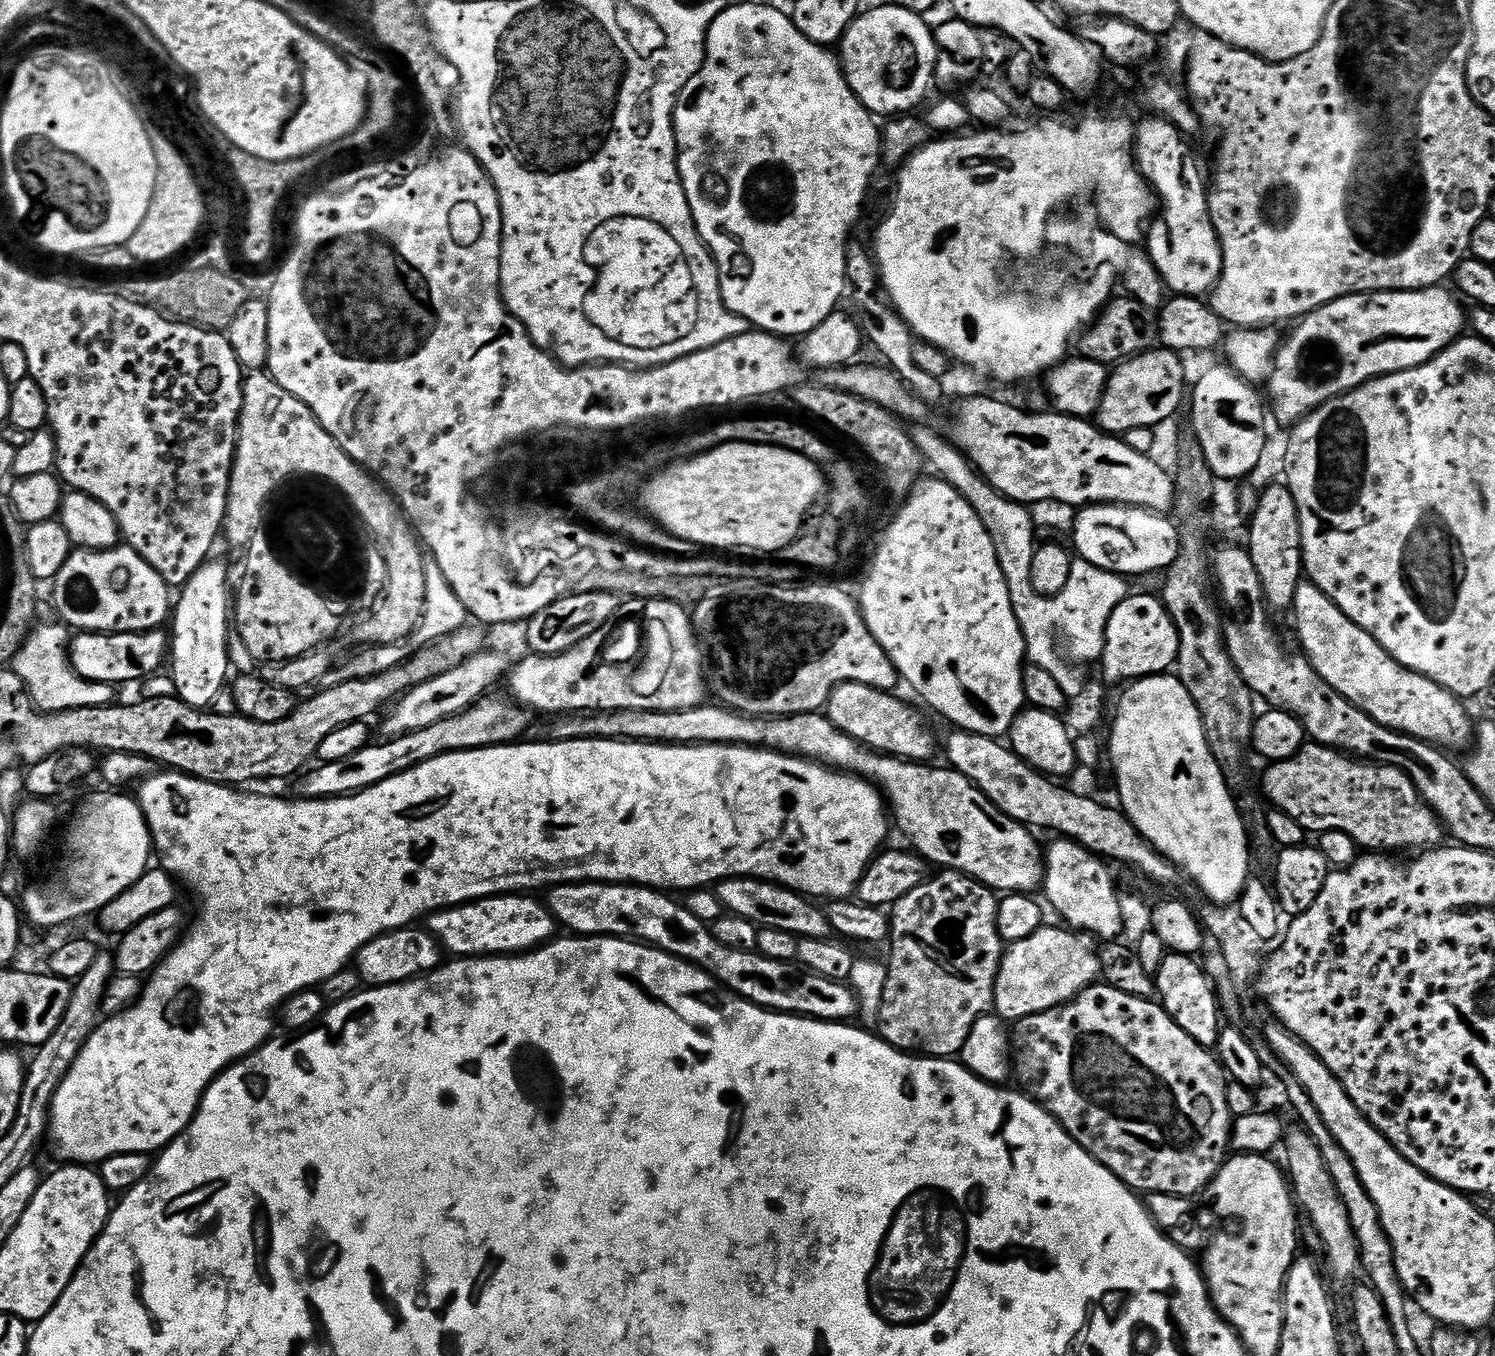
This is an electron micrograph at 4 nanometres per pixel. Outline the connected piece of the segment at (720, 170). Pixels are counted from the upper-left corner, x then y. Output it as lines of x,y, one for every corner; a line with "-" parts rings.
729,3
722,10
722,14
714,18
710,26
704,64
698,70
698,74
694,74
690,82
686,82
672,119
676,131
676,161
680,167
680,181
698,234
702,242
708,246
708,251
712,253
716,266
720,269
720,293
724,304
734,314
747,320
753,329
770,332
773,336
781,338
807,336
841,307
840,299
843,296
845,298
848,283
848,235
860,220
860,207
868,196
872,175
875,174
876,167
879,169
882,164
881,125
877,117
869,112
854,94
854,90
850,90
844,71
840,69
839,59
828,52
831,51
825,45
810,42
810,38
806,38
806,34
802,34
802,30
794,26
787,11
779,12
768,4

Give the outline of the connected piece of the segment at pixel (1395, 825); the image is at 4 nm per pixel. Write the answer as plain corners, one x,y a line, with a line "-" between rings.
1305,743
1299,754
1289,760
1269,763
1264,772
1264,792
1273,809
1286,813
1303,826
1305,833
1321,834
1341,831
1348,834
1364,850
1376,854
1400,854
1403,848
1431,850
1445,839
1446,829
1430,805
1424,803
1420,791
1400,768
1379,762
1365,762
1326,744

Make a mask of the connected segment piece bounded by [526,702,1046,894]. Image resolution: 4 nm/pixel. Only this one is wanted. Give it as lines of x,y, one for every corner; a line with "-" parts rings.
705,702
698,708
691,708
690,710
682,710
681,712
647,712
646,710
618,710
617,712
593,712
591,714
560,714
552,720
549,724
540,724
540,722
533,723
532,727
528,729
526,736
532,742
547,742
549,744
557,744
558,742
570,742
571,740
626,740
629,742
643,742
646,744
743,744
745,748
769,748
771,752
785,752
788,756
799,756
801,760
815,760
818,764
823,764
833,770
839,770
857,776
863,776
865,780
876,785
880,789
887,807
890,809
891,815
894,817
894,824
901,828
902,831
908,835
908,840
913,849
919,855
923,856
931,865
939,866
944,870
951,870
953,872
962,872
966,876
971,876
972,879
977,880
980,884
986,885
997,894
1009,893
1027,893
1032,894
1037,891
1044,883
1044,865
1046,863
1045,853
1042,851
1042,844
1035,840
1033,833
1029,831
1025,825
1020,824
1016,820
1010,819
1006,813
1000,811
998,806
994,806
994,802
990,802
990,798
986,798
986,794
982,794
976,789
975,784
964,777
960,772
953,770
951,767
943,766
944,768
928,768
927,763
924,762
909,762
900,759
899,756
886,756
883,752
873,752
871,748
865,748
854,738
850,738
838,730
838,726
834,726
834,722
828,720
827,715
823,711
807,712
806,714
794,714
793,716
746,716
742,712
734,712
727,706
721,706
719,703
711,704

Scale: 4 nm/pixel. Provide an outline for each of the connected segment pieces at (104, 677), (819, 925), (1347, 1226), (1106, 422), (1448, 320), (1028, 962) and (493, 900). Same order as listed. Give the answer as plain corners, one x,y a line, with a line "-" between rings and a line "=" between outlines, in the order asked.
167,631
151,632
81,632
71,637
70,661
73,671
82,679
92,681
96,686
101,684
132,684
143,676
152,676
160,667
165,667
170,656
170,636
=
732,876
715,885
714,891
723,907
736,916
756,924
761,929
773,928
786,931
797,938
829,939
833,928
823,907
816,905
809,897
802,896
790,888
774,884
771,880
755,880
753,876
=
1302,1129
1292,1131
1285,1135
1284,1151
1286,1150
1286,1172
1288,1180
1301,1209
1306,1210
1326,1252
1328,1266
1335,1282
1346,1285
1359,1271
1360,1245
1355,1236
1354,1228
1341,1200
1332,1176
1322,1158
1321,1150
1309,1133
=
1157,346
1150,352
1143,352
1122,364
1115,365
1111,369
1108,385
1104,391
1104,397
1100,403
1098,424
1103,431
1109,434
1125,434
1136,427
1155,429
1158,424
1164,424
1180,408
1180,403
1185,403
1186,388
1184,392
1184,364
1181,357
1175,351
1163,346
=
1447,287
1419,288
1417,292
1365,292
1354,296
1340,296
1334,302
1308,313
1281,343
1272,362
1268,380
1270,416
1280,424
1295,426
1308,413
1321,408
1335,396
1345,396
1360,388
1367,380
1410,370
1430,362
1455,340
1461,339
1466,328
1466,312
1447,292
=
1043,926
1028,938
1007,945
998,970
994,1001
995,1015
1001,1020
1015,1022
1069,1004
1079,992
1101,979
1100,953
1093,937
1059,927
=
509,894
507,896
487,896
485,900
474,900
471,904
459,904
457,908
443,908
440,912
431,913
426,920
427,931
432,933
432,936
441,946
441,949
445,953
451,954
456,958
483,958
486,956
510,956
513,954
523,954
525,952
533,951
540,947
542,944
548,943
557,935
558,923
555,917
552,916
551,910
549,910
547,903
536,901
537,897
532,894

